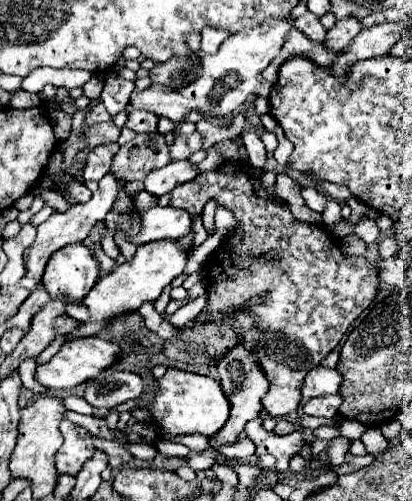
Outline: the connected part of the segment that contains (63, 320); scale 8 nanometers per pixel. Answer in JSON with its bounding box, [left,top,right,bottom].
[54,317,80,336]

